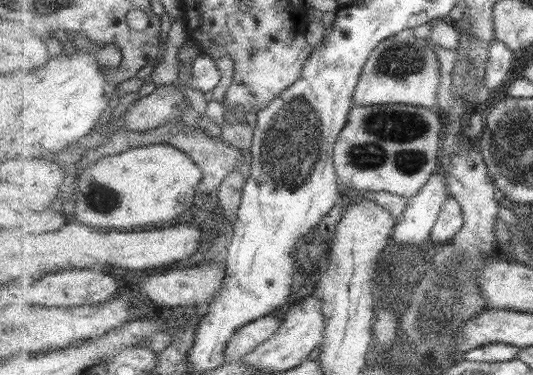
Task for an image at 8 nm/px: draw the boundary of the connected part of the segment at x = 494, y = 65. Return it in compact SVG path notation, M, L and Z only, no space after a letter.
M495 39L494 44L490 46L490 60L487 61L486 80L484 85L489 91L494 91L510 77L513 72L513 60L517 54L513 52L507 45Z

